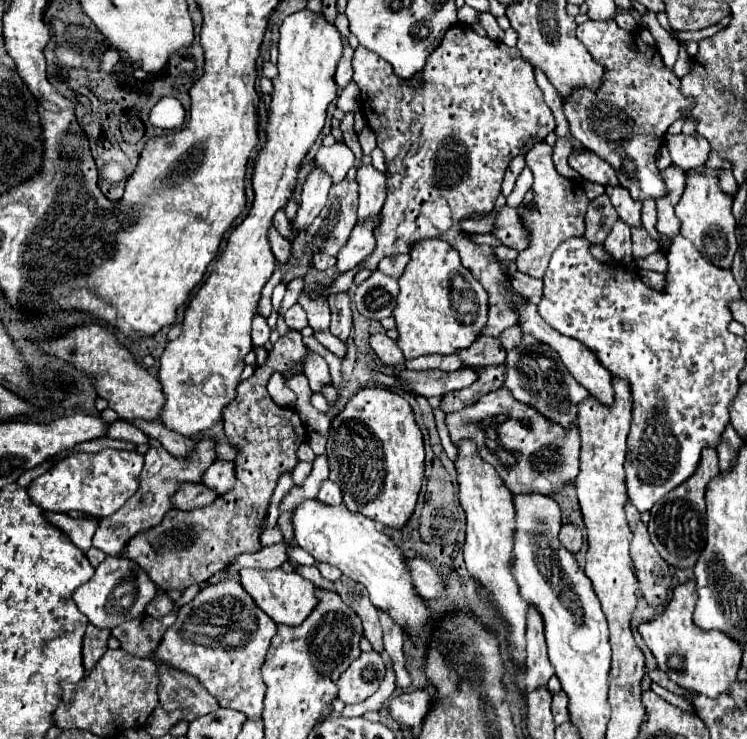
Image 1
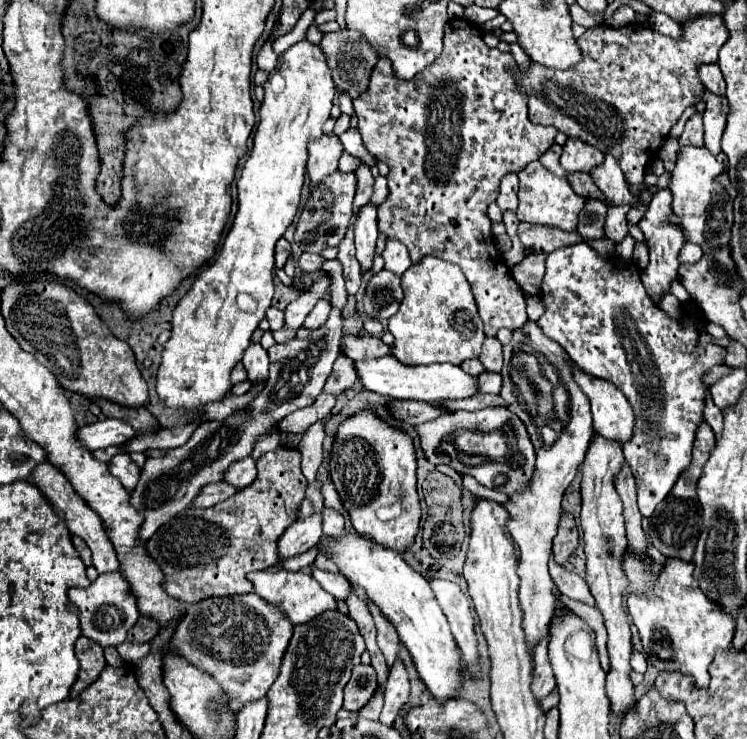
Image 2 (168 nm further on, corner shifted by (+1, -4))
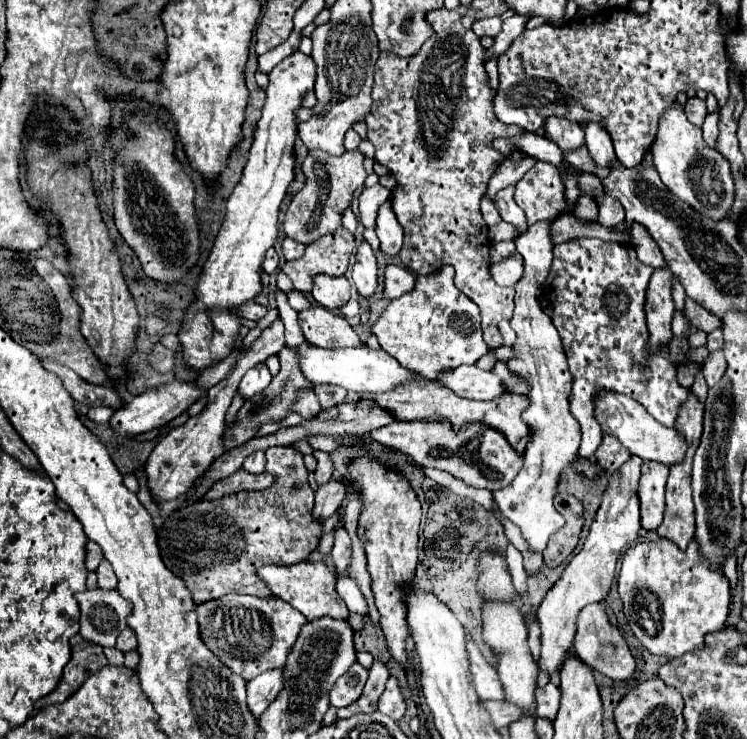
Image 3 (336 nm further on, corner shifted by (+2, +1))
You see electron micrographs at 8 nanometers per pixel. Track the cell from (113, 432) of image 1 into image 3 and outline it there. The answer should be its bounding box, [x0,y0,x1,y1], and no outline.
[146,317,284,501]

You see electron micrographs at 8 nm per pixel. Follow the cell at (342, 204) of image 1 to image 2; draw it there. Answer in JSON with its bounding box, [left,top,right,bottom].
[295,172,357,254]

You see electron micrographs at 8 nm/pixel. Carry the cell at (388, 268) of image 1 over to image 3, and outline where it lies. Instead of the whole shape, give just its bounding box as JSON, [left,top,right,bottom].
[376,201,404,255]

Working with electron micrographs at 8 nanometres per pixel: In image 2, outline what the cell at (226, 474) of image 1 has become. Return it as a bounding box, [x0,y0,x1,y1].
[225,458,257,488]

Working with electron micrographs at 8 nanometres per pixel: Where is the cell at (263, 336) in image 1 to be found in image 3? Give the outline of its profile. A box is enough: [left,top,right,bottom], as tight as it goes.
[238,363,272,399]

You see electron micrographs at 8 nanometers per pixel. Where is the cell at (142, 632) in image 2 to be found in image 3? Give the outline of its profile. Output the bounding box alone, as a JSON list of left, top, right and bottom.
[116,627,136,651]

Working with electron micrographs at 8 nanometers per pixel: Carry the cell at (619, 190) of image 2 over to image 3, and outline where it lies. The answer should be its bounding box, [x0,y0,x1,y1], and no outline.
[586,123,616,169]

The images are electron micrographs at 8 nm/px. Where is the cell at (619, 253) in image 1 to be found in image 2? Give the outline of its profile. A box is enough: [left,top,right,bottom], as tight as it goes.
[605,206,629,242]

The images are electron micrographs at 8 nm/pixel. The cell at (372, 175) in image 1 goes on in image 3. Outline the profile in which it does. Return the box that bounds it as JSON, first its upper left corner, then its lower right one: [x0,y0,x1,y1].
[352,239,378,299]

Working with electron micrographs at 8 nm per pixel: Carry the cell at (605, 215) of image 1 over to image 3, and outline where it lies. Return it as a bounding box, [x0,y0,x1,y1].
[574,197,598,221]

